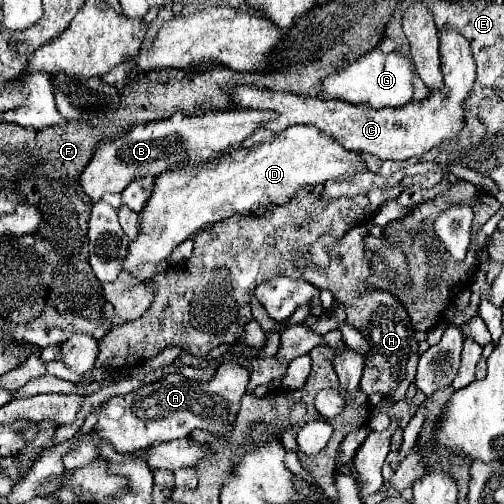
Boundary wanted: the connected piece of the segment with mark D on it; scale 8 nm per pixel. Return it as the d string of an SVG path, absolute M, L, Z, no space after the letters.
M293 126L274 135L271 140L250 148L240 145L211 162L163 172L155 182L145 210L139 214L141 230L129 246L123 270L131 272L143 262L157 264L167 260L177 244L195 236L205 226L223 222L235 214L261 216L267 208L273 210L293 198L303 198L317 184L365 170L357 152L341 148L337 140L321 134L315 126Z

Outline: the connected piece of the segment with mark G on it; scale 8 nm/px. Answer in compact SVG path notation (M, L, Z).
M375 48L353 64L329 74L321 84L319 96L321 100L345 100L349 104L367 104L371 108L405 106L413 96L413 62L401 54L385 54Z

